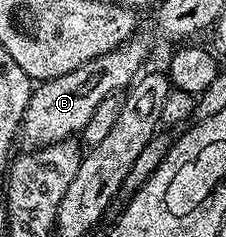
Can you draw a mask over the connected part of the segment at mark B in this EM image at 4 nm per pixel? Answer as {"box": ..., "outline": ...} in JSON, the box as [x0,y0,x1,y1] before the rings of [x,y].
{"box":[19,36,147,148],"outline":[[[133,36],[110,52],[94,56],[94,60],[86,60],[78,68],[74,68],[74,72],[66,72],[64,76],[39,83],[33,89],[30,104],[26,104],[26,112],[20,121],[19,141],[24,141],[25,147],[39,148],[52,146],[55,142],[79,135],[93,115],[94,108],[97,108],[106,96],[125,91],[136,81],[142,70],[140,65],[147,58],[147,44],[139,36]]]}

